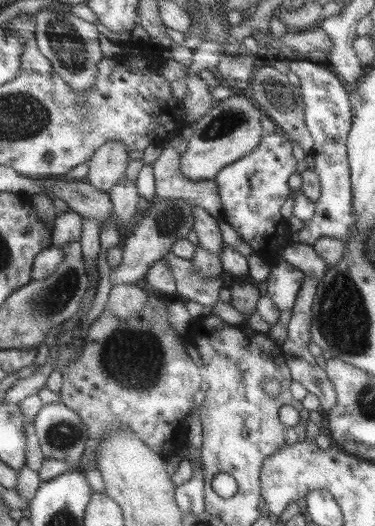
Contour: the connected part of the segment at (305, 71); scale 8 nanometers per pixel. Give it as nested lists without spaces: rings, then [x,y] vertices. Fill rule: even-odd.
[[[288,61],[289,69],[299,81],[300,94],[303,100],[304,124],[312,137],[314,147],[311,157],[315,161],[312,167],[317,173],[320,194],[314,211],[303,227],[290,234],[291,242],[301,242],[310,246],[322,236],[338,238],[345,242],[354,229],[350,215],[351,186],[350,170],[346,153],[346,138],[351,127],[353,114],[348,98],[348,91],[326,64],[304,61]]]

